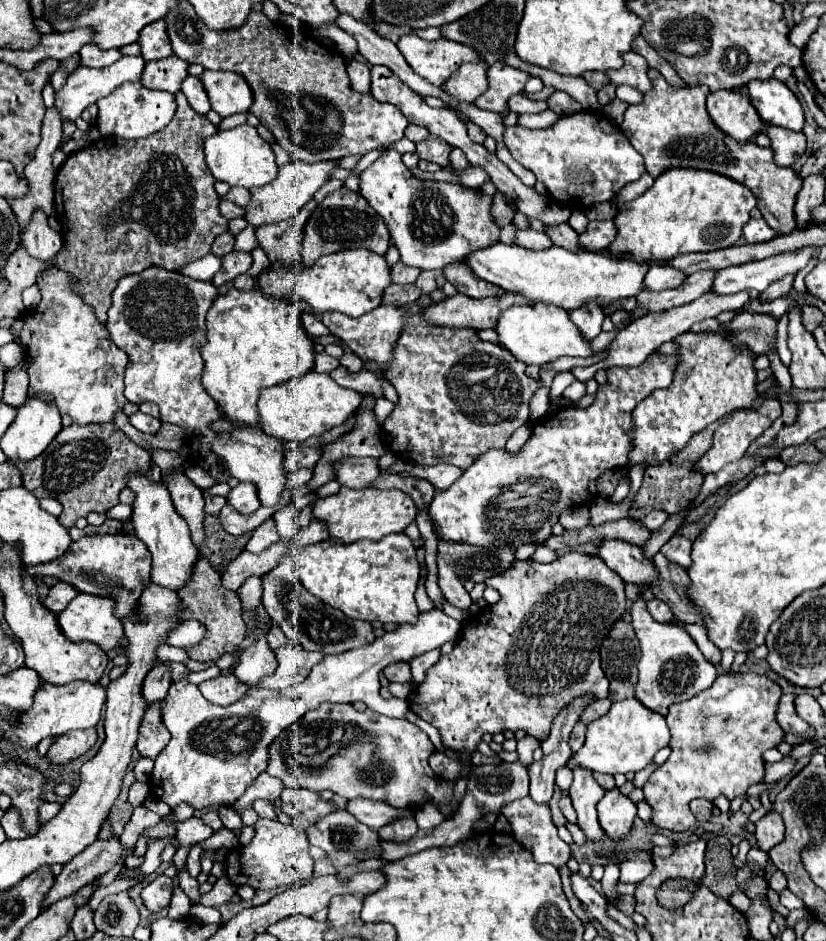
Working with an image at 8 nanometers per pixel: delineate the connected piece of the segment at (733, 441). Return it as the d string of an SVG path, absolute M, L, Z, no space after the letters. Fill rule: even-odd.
M766 400L758 410L752 412L736 412L732 420L722 424L716 430L712 450L700 458L696 464L700 472L718 472L730 462L740 460L746 454L746 448L752 440L756 440L772 422L781 415L778 400Z

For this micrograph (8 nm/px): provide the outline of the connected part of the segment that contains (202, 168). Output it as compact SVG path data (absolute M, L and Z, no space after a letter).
M176 92L178 110L172 122L158 134L140 140L100 138L70 154L56 176L56 210L62 220L64 248L56 256L56 266L68 270L78 280L78 290L84 302L96 310L96 316L106 322L110 294L116 282L126 274L142 272L148 266L180 270L186 264L204 258L212 250L216 236L228 230L228 220L220 216L220 196L214 190L214 176L204 160L204 140L216 134L216 126L198 112L192 112L186 96Z

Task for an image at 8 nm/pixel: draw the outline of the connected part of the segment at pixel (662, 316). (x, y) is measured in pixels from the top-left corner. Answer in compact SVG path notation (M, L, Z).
M706 292L704 296L700 296L698 300L694 302L688 302L688 304L682 304L682 306L674 306L670 310L664 310L664 312L650 312L634 322L630 322L610 344L610 354L606 360L594 364L594 366L586 366L586 368L574 368L572 374L580 380L580 382L586 382L590 378L594 378L596 370L600 368L612 368L612 366L640 366L646 362L646 358L656 352L664 342L670 342L674 340L676 336L684 334L690 330L690 326L694 322L700 322L704 318L714 318L718 316L720 312L724 310L738 310L742 308L746 302L750 300L748 292L738 292L738 294L728 294L728 296L718 296L714 292Z

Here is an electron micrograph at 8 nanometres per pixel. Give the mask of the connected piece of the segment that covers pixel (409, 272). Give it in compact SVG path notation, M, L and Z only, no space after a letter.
M400 262L390 268L390 276L392 276L392 282L394 282L394 284L412 284L420 272L422 272L422 270L408 268L408 266L400 264Z

